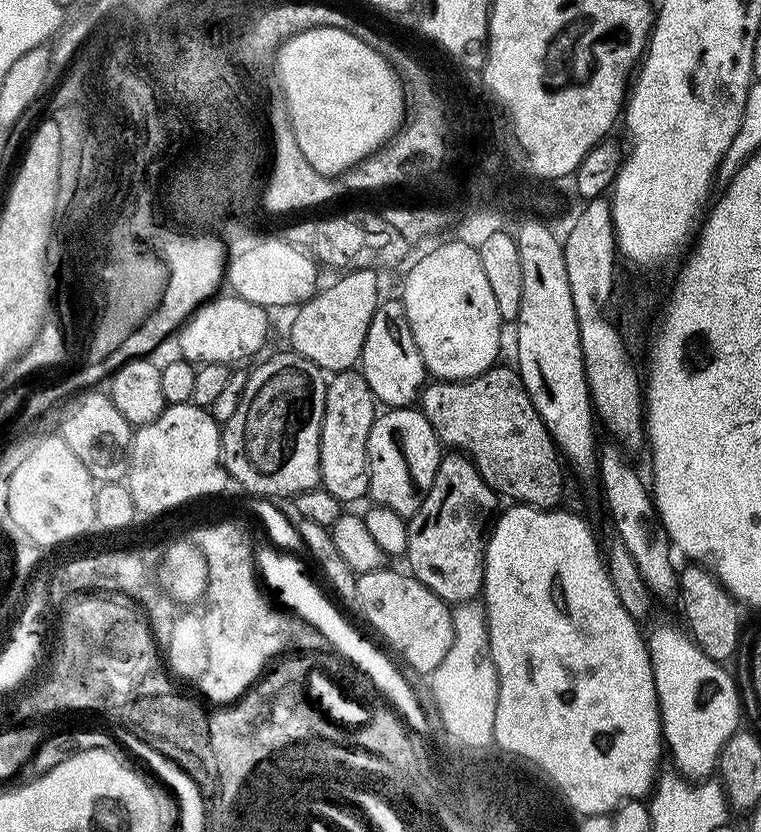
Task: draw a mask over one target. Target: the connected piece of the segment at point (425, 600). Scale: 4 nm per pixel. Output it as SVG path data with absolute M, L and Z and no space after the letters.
M381 566L372 572L361 572L356 577L358 586L358 608L364 611L364 616L400 651L400 656L416 672L430 674L446 658L458 638L457 625L452 625L453 609L444 603L438 594L434 594L415 576L404 572L391 572L388 566Z

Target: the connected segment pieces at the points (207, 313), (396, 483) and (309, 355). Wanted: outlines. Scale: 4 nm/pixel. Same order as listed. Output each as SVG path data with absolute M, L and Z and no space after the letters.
M235 294L219 295L201 305L199 311L181 327L178 337L181 357L193 364L226 364L254 355L268 332L269 313L258 304L246 302Z
M409 406L385 413L385 416L384 413L377 415L368 439L368 491L377 505L411 518L434 486L442 459L442 445L423 411Z
M373 269L348 271L352 272L343 273L332 288L317 291L312 299L299 305L292 320L291 351L314 362L328 374L347 372L359 365L366 330L370 330L376 305L382 300L382 296L379 296L380 280L376 277L379 275Z

